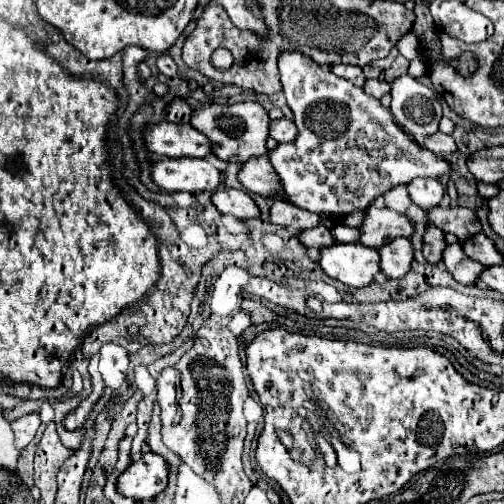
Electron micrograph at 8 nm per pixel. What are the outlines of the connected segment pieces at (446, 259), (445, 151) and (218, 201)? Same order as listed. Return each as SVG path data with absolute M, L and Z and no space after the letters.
M459 242L455 244L449 244L443 252L443 264L447 266L447 270L453 274L453 278L461 284L469 284L469 286L475 286L479 276L483 274L483 268L487 270L487 266L471 260L465 256L463 252L463 246Z
M437 132L435 136L427 136L425 148L431 150L439 158L447 158L447 156L453 156L457 152L455 140L449 134L443 134L443 132Z
M233 188L217 190L211 200L221 214L231 214L239 220L257 218L261 212L259 206L253 202L253 198L245 190L233 190Z

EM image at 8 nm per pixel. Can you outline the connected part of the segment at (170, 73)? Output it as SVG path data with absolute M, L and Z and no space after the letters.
M163 54L163 56L159 56L159 60L157 60L157 66L159 66L159 72L161 72L161 74L165 74L167 78L173 78L173 76L177 76L177 74L179 74L179 70L177 70L177 64L173 62L173 58L171 58L169 54Z

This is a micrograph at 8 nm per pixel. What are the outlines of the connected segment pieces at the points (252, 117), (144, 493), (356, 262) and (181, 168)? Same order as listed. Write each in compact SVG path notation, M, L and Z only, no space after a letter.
M241 102L233 106L211 104L199 108L191 116L191 126L203 132L215 144L215 156L225 162L245 164L255 156L267 156L267 138L269 138L269 114L257 102Z
M147 452L133 462L117 480L117 488L123 496L135 500L153 500L167 488L169 464L163 456Z
M359 242L355 244L335 244L321 250L321 268L327 276L343 282L351 288L365 288L373 284L379 268L379 252L367 248Z
M165 158L155 162L151 168L153 180L159 188L167 192L191 192L199 194L203 190L215 192L223 180L223 174L211 166L207 160L195 158Z

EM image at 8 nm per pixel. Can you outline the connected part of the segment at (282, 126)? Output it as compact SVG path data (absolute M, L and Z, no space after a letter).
M287 118L271 122L271 138L275 138L277 142L283 142L283 144L295 142L297 134L299 134L297 126L291 120L287 120Z

